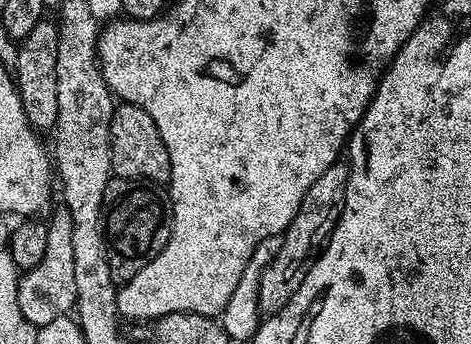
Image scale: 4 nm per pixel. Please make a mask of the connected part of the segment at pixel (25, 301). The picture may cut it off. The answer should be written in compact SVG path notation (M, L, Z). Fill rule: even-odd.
M60 208L53 218L47 219L46 256L42 256L42 264L38 268L23 271L17 284L18 308L26 320L39 328L50 324L50 320L58 320L73 313L76 296L74 282L74 247L71 214Z

